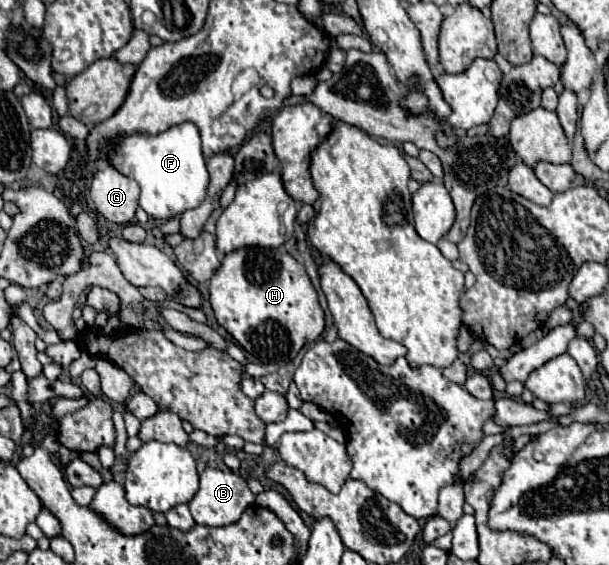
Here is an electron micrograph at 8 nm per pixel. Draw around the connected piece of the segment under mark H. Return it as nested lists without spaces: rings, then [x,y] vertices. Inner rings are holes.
[[[243,247],[227,253],[209,281],[209,301],[217,323],[257,361],[283,365],[283,341],[303,347],[319,339],[325,315],[303,265],[289,253]]]

